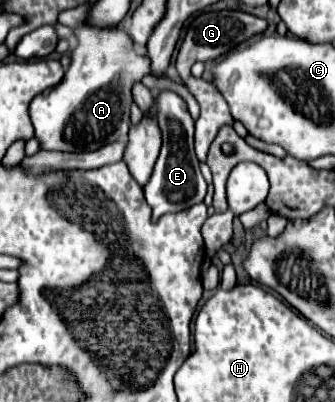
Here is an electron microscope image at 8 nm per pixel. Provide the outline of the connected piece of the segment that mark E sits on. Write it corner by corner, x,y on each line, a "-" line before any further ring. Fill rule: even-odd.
161,91
161,103
157,103
157,109
159,109
159,127
163,133
163,147
161,147
161,155
155,163
155,169
151,173
151,179
143,187
145,199
147,199
149,207
153,209
153,217
185,211
185,209
201,203
207,193
207,183
201,175
199,159
197,159
195,147
193,147
195,121
187,111
187,103
173,91

